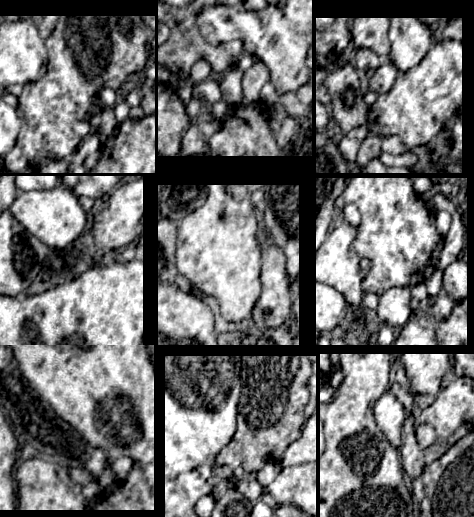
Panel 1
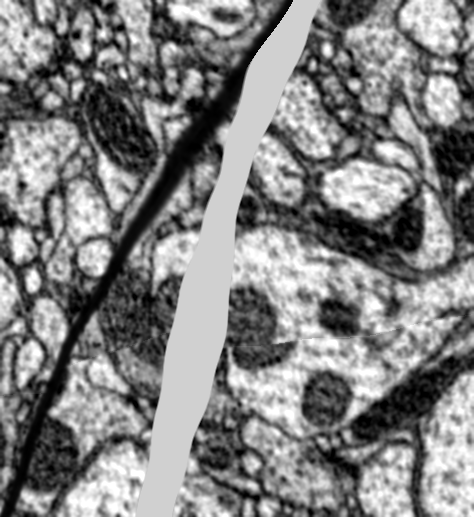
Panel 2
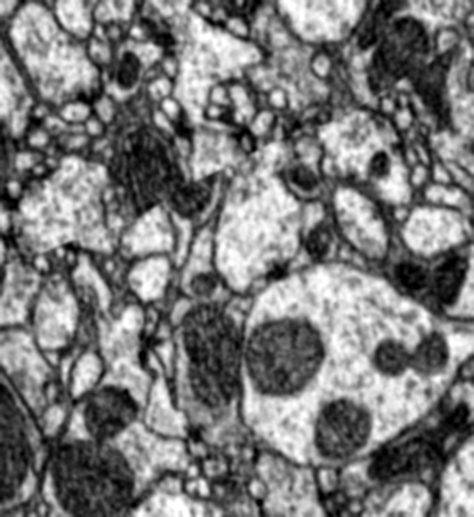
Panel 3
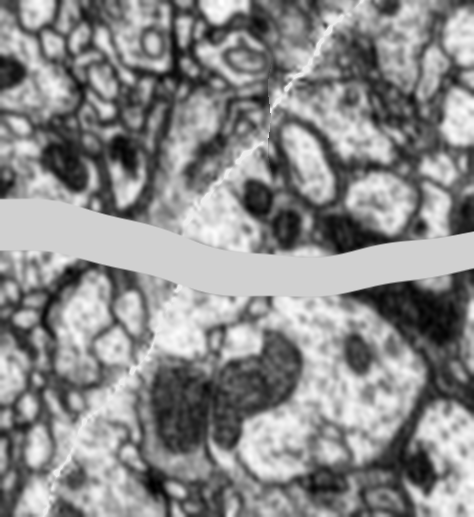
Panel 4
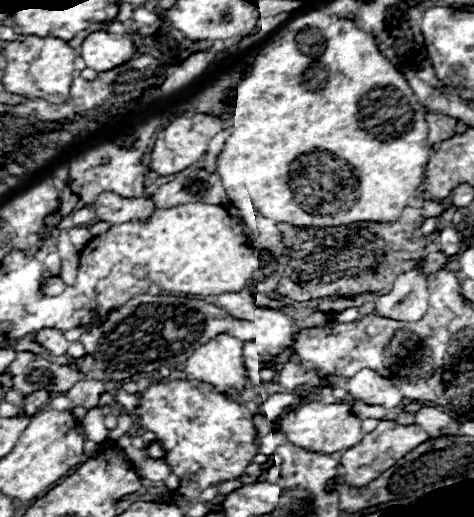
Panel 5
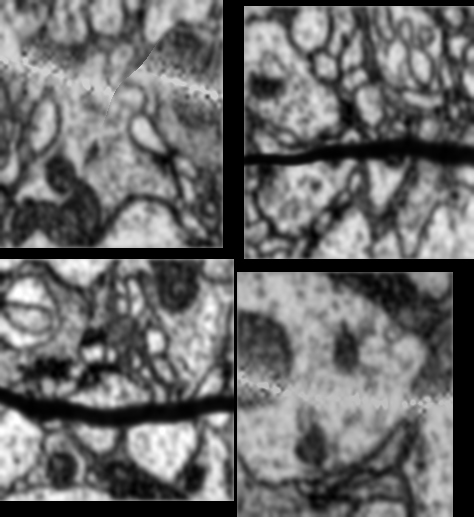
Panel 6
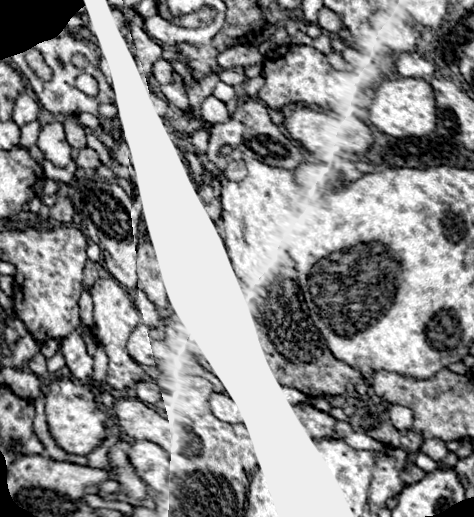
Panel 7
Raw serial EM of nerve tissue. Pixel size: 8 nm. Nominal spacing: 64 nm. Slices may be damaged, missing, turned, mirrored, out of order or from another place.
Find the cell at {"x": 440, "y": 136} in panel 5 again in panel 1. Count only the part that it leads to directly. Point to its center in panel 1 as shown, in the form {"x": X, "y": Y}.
{"x": 120, "y": 469}

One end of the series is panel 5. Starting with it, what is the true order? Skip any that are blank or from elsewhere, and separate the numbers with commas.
5, 3, 1, 2, 7, 6, 4

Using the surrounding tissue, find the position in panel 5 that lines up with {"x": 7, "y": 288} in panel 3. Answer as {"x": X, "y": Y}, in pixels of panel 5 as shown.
{"x": 302, "y": 481}

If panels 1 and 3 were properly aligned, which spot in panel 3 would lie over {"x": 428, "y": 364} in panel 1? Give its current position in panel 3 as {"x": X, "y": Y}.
{"x": 52, "y": 316}

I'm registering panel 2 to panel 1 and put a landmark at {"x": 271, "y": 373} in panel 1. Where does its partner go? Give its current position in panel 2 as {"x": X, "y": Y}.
{"x": 122, "y": 309}

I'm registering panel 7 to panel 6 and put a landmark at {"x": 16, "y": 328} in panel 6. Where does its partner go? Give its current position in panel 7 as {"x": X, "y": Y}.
{"x": 191, "y": 31}

